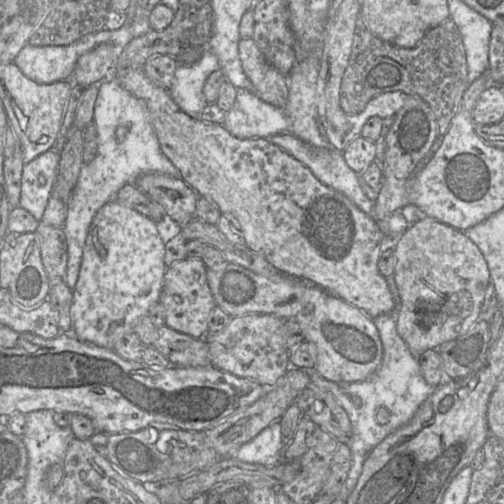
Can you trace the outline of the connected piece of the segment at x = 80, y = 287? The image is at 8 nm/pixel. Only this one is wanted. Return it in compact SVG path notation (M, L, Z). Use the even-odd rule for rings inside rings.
M112 200L101 207L90 226L82 256L79 276L73 290L70 308L71 331L83 342L113 349L125 334L134 332L138 320L148 315L150 308L160 300L164 274L165 243L157 223L134 209Z

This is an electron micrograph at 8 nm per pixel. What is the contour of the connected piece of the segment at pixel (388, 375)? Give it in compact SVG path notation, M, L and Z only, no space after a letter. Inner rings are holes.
M382 314L373 319L373 322L378 330L382 348L383 356L379 368L368 379L361 382L354 382L349 384L337 384L321 377L314 369L304 369L308 372L310 383L315 386L330 392L338 404L345 410L352 425L352 438L349 446L352 453L351 468L348 477L342 486L340 494L348 495L355 488L358 478L362 472L364 461L368 454L383 441L385 437L393 433L400 427L406 425L415 415L419 406L432 394L434 387L426 382L421 372L418 358L415 357L410 351L405 341L400 337L396 329L396 321L393 314ZM379 407L388 409L390 418L385 424L378 423L376 413Z

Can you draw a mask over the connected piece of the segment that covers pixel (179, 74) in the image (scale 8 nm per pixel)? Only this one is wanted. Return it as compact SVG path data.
M204 49L201 58L193 65L179 64L171 88L168 90L174 102L188 116L199 119L207 105L203 94L209 75L220 69L217 57Z

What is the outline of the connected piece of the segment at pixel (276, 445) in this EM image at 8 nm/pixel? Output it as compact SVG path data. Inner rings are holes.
M276 420L228 456L242 462L274 466L284 459L282 455L281 424Z

